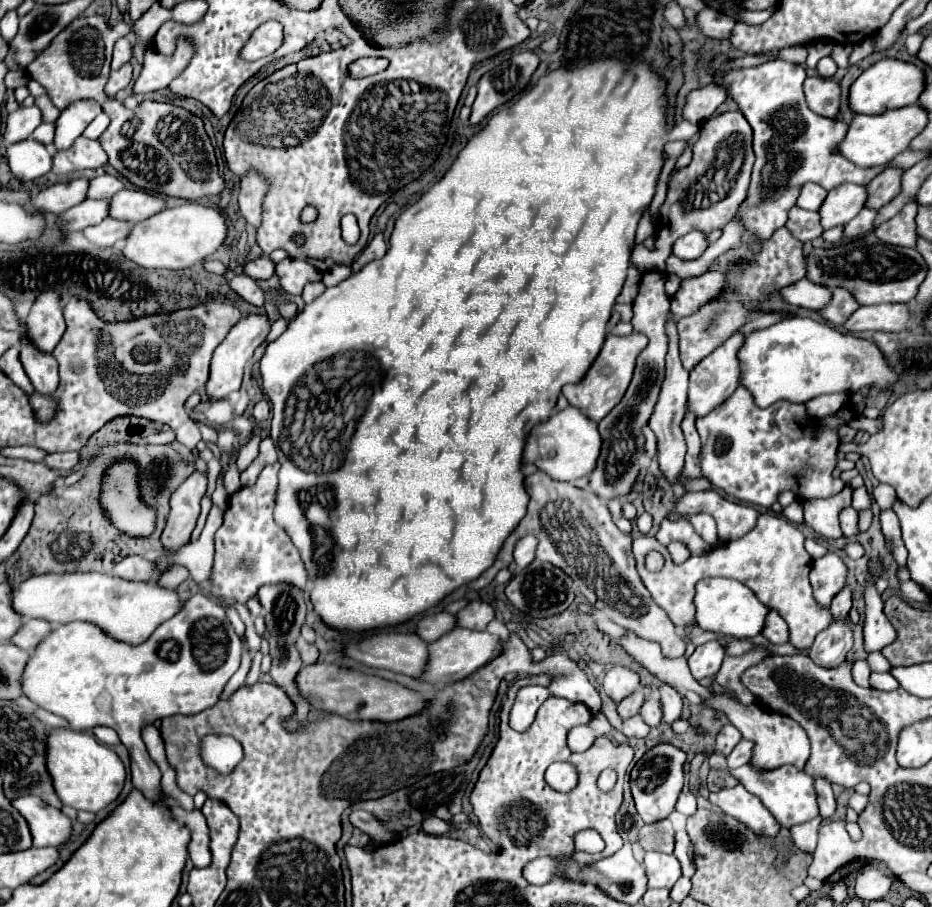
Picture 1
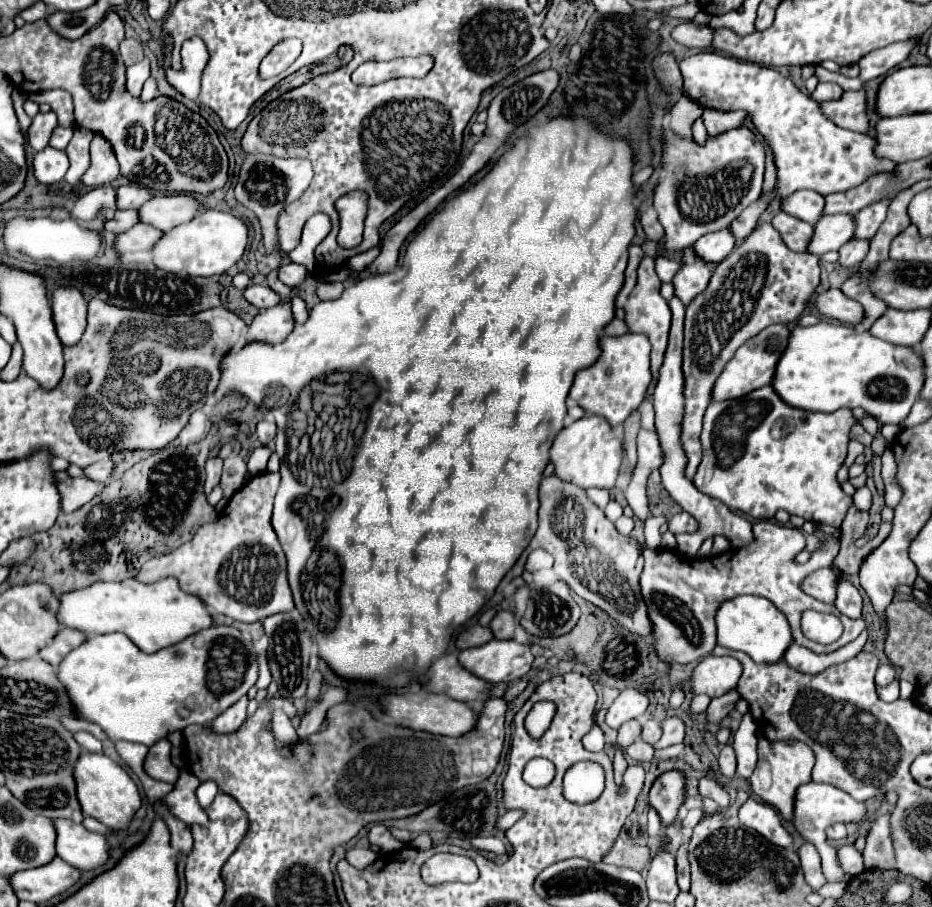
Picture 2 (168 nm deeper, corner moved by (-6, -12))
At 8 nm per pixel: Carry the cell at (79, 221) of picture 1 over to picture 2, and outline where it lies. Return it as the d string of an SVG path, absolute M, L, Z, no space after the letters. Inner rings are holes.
M115 210L113 218L105 222L105 230L119 234L119 232L131 228L133 224L137 224L137 212L135 210Z

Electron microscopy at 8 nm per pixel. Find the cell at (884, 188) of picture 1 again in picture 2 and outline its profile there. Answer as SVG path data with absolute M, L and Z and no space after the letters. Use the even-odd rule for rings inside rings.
M885 198L881 202L873 202L873 204L865 206L865 210L859 210L855 216L855 222L857 222L855 238L873 238L887 216L889 204L891 204L891 200Z

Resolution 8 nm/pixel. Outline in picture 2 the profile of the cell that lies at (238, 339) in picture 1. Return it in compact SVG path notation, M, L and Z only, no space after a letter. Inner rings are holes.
M281 302L265 312L259 312L247 332L247 342L263 342L269 346L281 344L293 330L295 322L291 316L291 302Z

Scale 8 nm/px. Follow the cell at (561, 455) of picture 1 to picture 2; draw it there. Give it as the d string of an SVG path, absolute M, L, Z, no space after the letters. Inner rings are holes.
M583 416L581 420L565 426L553 446L551 446L551 464L555 466L555 476L563 482L575 484L583 490L587 488L613 488L623 462L623 446L615 436L613 428L601 416Z

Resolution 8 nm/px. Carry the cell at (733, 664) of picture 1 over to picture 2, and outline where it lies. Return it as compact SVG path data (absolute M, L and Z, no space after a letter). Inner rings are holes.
M729 690L723 696L713 698L711 704L709 704L709 708L707 708L707 720L719 724L719 720L725 718L737 706L739 700L741 700L741 694L737 690Z

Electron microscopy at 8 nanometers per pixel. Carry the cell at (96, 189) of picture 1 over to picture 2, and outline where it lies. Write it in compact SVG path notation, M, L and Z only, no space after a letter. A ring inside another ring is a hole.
M123 184L117 186L117 208L119 210L127 210L127 208L139 208L145 200L151 198L149 190L145 190L143 186L137 184Z

